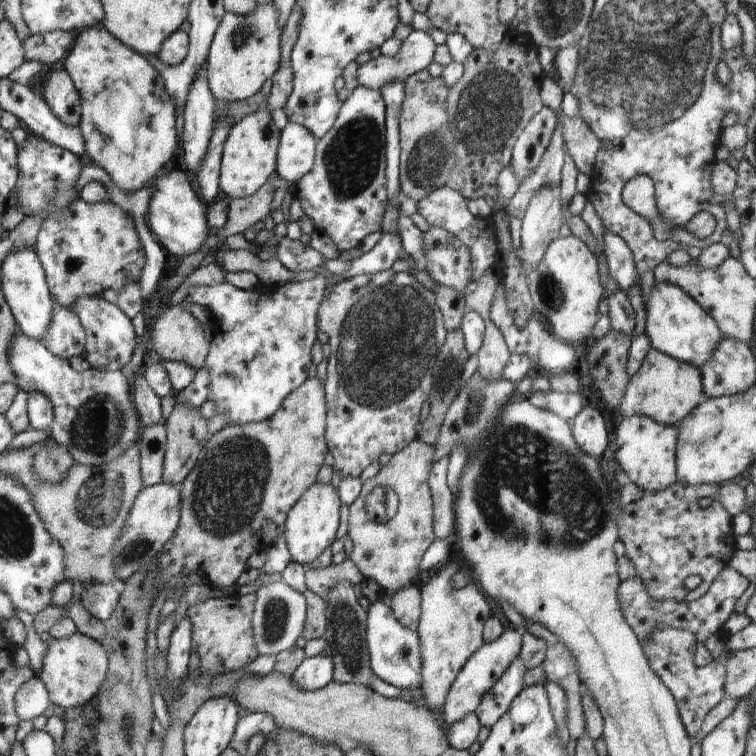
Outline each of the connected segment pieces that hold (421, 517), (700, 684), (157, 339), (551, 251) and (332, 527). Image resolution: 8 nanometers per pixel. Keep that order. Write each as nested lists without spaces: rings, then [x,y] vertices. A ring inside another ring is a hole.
[[[419,439],[410,442],[405,446],[404,450],[396,452],[390,462],[383,466],[379,474],[364,482],[360,496],[354,500],[350,509],[350,518],[348,518],[348,536],[352,539],[354,550],[350,554],[349,560],[356,564],[356,568],[364,579],[375,580],[380,586],[382,592],[396,592],[400,588],[408,588],[412,579],[420,574],[420,562],[424,558],[426,550],[430,548],[432,542],[436,539],[433,528],[433,500],[428,486],[429,474],[432,466],[436,462],[434,460],[434,448]],[[374,488],[392,488],[399,500],[399,508],[396,516],[389,522],[377,522],[368,518],[366,512],[366,498]]]
[[[668,624],[652,630],[652,634],[641,643],[650,668],[672,694],[681,722],[692,741],[693,737],[698,734],[708,712],[711,712],[712,708],[715,708],[725,698],[726,664],[731,655],[731,652],[727,650],[725,656],[720,660],[713,660],[711,666],[696,667],[694,665],[696,646],[696,636],[692,632],[672,628]]]
[[[185,302],[177,306],[168,306],[164,314],[158,318],[152,333],[154,350],[162,361],[181,361],[190,364],[196,371],[200,371],[206,362],[206,356],[210,352],[212,340],[208,341],[205,337],[202,324],[185,309]]]
[[[571,235],[556,238],[548,246],[548,250],[540,260],[540,264],[532,270],[531,274],[527,275],[528,289],[530,290],[535,310],[538,310],[546,318],[548,324],[550,324],[552,334],[559,340],[571,344],[594,336],[593,329],[600,318],[599,304],[602,294],[604,294],[604,288],[600,284],[599,272],[598,260],[590,251],[590,248],[580,238]]]
[[[312,484],[302,498],[288,513],[286,520],[286,545],[292,561],[304,566],[316,560],[326,548],[336,540],[340,523],[340,507],[342,506],[338,492],[332,484]]]

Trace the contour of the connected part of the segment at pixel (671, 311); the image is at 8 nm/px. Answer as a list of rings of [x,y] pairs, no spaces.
[[[655,284],[645,302],[646,332],[651,348],[668,354],[671,358],[692,364],[700,369],[724,336],[712,319],[682,288],[674,284]]]

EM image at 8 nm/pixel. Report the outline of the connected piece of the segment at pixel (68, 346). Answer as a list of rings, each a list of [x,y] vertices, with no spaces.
[[[57,306],[48,334],[41,342],[55,356],[68,361],[85,355],[85,333],[78,316],[68,308]]]

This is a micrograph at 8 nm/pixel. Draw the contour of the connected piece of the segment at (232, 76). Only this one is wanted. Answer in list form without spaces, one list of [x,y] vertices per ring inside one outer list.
[[[259,4],[246,15],[226,11],[214,34],[211,50],[206,58],[206,82],[215,100],[220,102],[244,101],[268,88],[272,76],[282,64],[278,10],[270,4]]]

